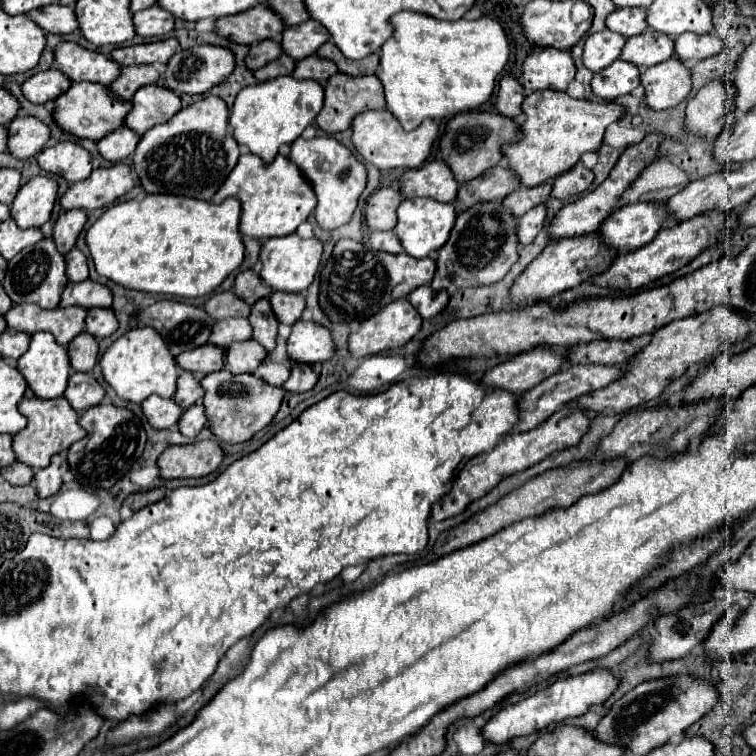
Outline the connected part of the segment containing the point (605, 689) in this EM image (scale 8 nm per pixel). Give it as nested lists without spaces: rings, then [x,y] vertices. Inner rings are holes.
[[[599,668],[595,672],[587,672],[587,674],[581,674],[581,676],[571,676],[571,678],[557,680],[555,684],[535,692],[533,696],[529,696],[525,700],[519,700],[517,704],[507,704],[505,708],[501,708],[481,728],[481,736],[485,738],[485,742],[491,742],[491,744],[505,744],[513,738],[529,736],[537,730],[543,730],[549,724],[557,724],[557,722],[563,722],[567,718],[575,718],[575,716],[585,714],[591,704],[605,702],[617,686],[619,686],[619,680],[605,668]]]

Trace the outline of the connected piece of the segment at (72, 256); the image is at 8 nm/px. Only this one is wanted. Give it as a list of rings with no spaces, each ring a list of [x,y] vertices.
[[[73,248],[67,256],[65,256],[65,264],[67,264],[67,278],[69,282],[83,282],[87,280],[89,272],[87,272],[87,260],[83,256],[83,252],[79,252],[77,248]]]

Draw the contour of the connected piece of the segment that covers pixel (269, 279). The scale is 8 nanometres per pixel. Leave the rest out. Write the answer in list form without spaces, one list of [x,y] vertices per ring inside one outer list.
[[[289,234],[283,238],[269,238],[263,242],[261,252],[259,252],[259,260],[263,264],[259,276],[275,292],[303,294],[307,286],[313,282],[313,276],[321,260],[321,252],[323,252],[323,244],[317,238],[303,240],[297,234]]]

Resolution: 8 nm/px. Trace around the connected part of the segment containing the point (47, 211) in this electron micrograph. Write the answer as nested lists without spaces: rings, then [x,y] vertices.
[[[47,176],[31,178],[21,186],[11,204],[11,218],[19,228],[41,228],[49,218],[57,198],[57,182]]]

